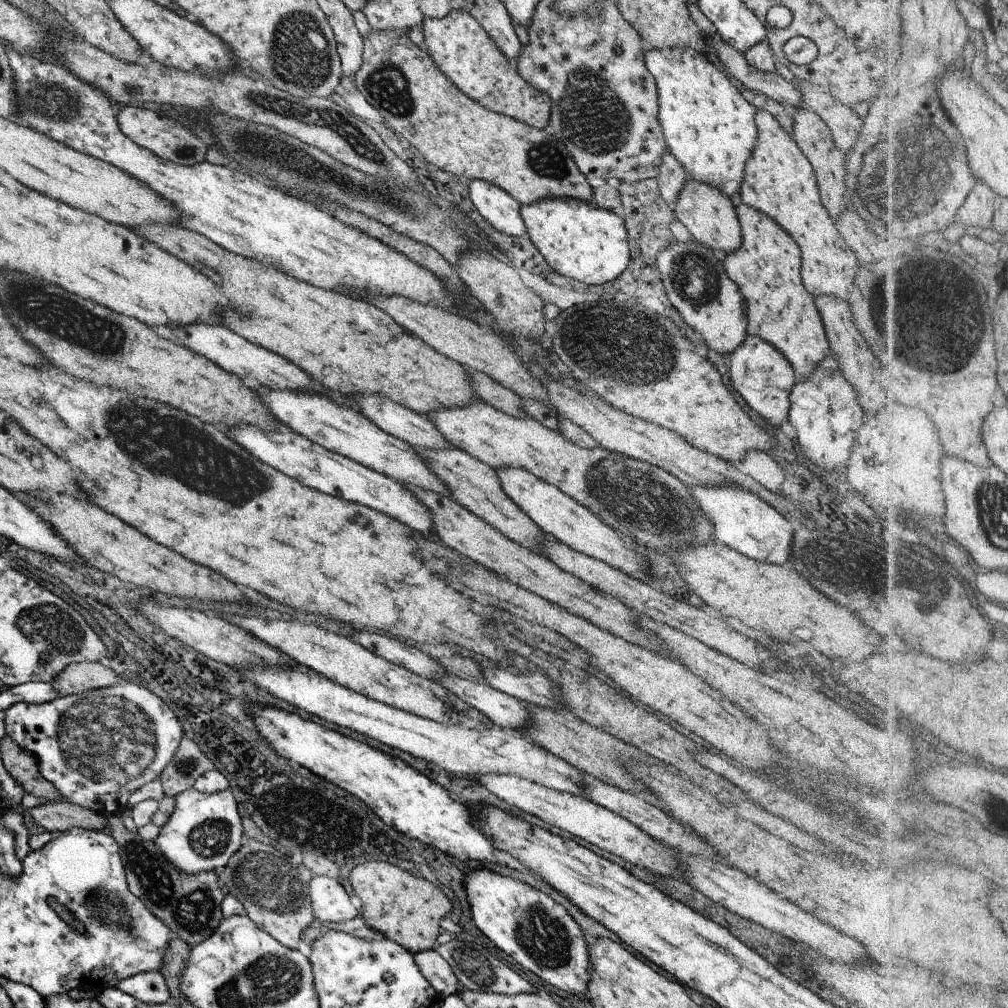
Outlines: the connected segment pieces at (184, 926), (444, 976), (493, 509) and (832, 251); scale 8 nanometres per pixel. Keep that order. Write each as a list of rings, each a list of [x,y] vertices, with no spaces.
[[[106,816],[105,819],[111,827],[110,836],[120,852],[129,892],[138,897],[139,902],[169,928],[172,936],[183,940],[188,946],[199,944],[213,934],[222,920],[220,903],[225,898],[217,874],[213,871],[183,874],[173,864],[165,861],[161,850],[153,842],[142,840],[138,834],[128,832],[121,824],[120,816]]]
[[[433,949],[413,954],[413,962],[429,986],[443,998],[459,992],[460,987],[451,968]]]
[[[455,448],[441,451],[420,449],[418,453],[424,463],[446,484],[450,492],[449,498],[455,503],[464,506],[471,514],[492,526],[505,538],[520,544],[527,550],[535,552],[540,550],[544,544],[544,538],[548,536],[506,496],[494,468]]]
[[[756,109],[754,121],[757,131],[756,143],[745,161],[743,178],[738,190],[740,202],[772,218],[797,243],[800,250],[800,279],[813,298],[817,295],[833,295],[847,300],[851,294],[854,277],[867,274],[858,274],[858,270],[864,270],[863,267],[855,258],[853,251],[845,244],[844,238],[839,236],[836,224],[820,203],[818,186],[810,162],[799,150],[792,136],[785,132],[766,110]]]

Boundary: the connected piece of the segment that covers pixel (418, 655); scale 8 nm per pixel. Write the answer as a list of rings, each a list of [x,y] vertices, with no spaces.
[[[353,630],[348,638],[386,661],[402,666],[408,671],[417,674],[417,676],[433,681],[448,674],[443,666],[437,664],[430,656],[423,654],[421,650],[412,645],[408,646],[404,642],[399,642],[399,640],[381,636],[377,632],[373,634],[368,630]]]

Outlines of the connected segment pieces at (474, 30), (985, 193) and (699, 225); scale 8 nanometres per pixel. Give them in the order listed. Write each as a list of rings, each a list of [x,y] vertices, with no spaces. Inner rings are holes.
[[[450,10],[440,19],[425,17],[422,35],[425,50],[434,64],[463,94],[493,112],[510,116],[538,129],[547,127],[550,117],[549,95],[520,77],[513,63],[509,62],[483,27],[466,10]]]
[[[978,180],[977,186],[973,188],[973,194],[966,199],[965,206],[961,206],[961,212],[957,214],[957,222],[967,226],[977,226],[988,229],[993,218],[993,204],[997,200],[989,184]]]
[[[687,176],[671,204],[671,209],[673,217],[679,220],[690,236],[703,246],[711,250],[723,250],[726,254],[732,253],[732,250],[739,246],[740,224],[736,217],[736,209],[729,197],[720,190]]]

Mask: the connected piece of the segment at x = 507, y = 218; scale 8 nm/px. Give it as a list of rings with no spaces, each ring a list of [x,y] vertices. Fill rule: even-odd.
[[[481,179],[469,182],[469,200],[489,226],[507,236],[518,237],[526,232],[520,217],[520,205],[501,187]]]

